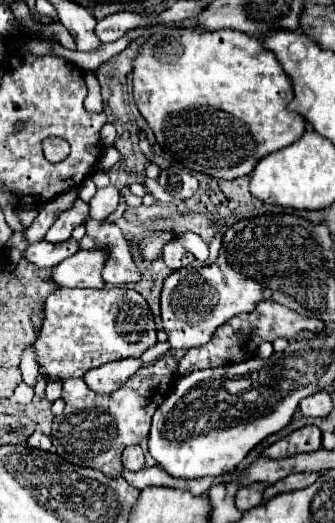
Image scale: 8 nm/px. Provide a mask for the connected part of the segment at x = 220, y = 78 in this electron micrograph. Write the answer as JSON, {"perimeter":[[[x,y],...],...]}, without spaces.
{"perimeter":[[[167,29],[141,47],[133,65],[133,101],[163,151],[181,165],[219,179],[249,175],[261,157],[295,143],[303,135],[305,119],[289,109],[291,99],[293,83],[277,57],[259,39],[231,29],[219,33]]]}

